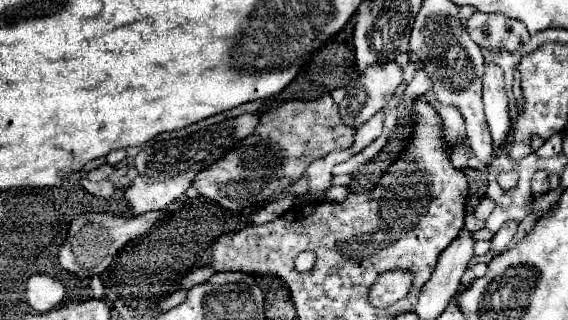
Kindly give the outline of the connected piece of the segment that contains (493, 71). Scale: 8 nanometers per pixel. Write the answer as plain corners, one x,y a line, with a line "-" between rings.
486,65
482,79
482,101
494,141
494,151
496,155
500,155
510,131
510,117
508,117
508,97
504,91
504,73
498,65

